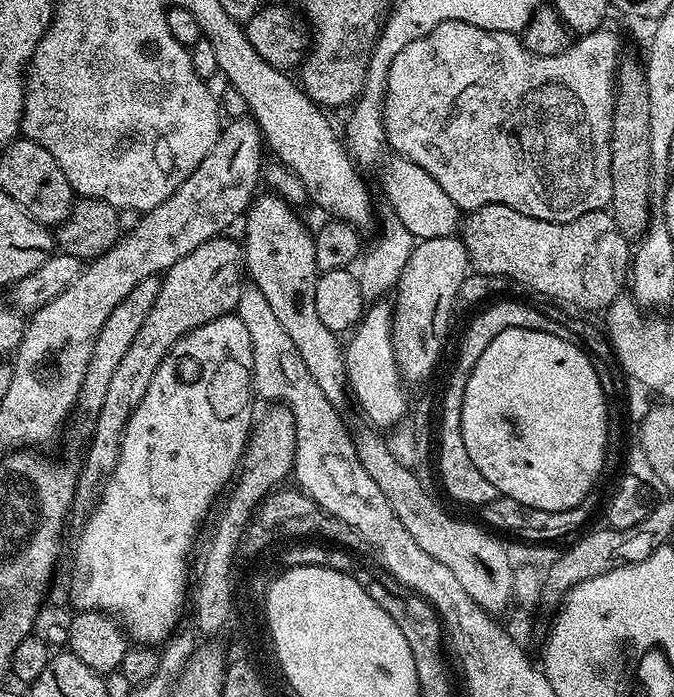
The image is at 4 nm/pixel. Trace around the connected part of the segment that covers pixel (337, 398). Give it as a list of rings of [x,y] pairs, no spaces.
[[[257,195],[243,217],[245,271],[253,287],[262,291],[266,302],[273,307],[278,322],[298,349],[302,362],[322,394],[337,408],[348,400],[343,345],[339,335],[327,329],[315,309],[316,277],[314,238],[310,232],[296,225],[293,209],[275,195]]]

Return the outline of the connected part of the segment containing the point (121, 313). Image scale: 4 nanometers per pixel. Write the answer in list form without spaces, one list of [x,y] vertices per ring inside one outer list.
[[[159,275],[146,278],[126,294],[126,298],[106,318],[102,330],[96,335],[96,347],[92,354],[92,361],[88,363],[88,369],[84,375],[84,381],[80,387],[80,398],[78,401],[78,412],[88,419],[88,422],[95,421],[98,410],[102,406],[102,398],[106,398],[106,390],[110,387],[110,377],[114,375],[114,370],[118,370],[118,362],[126,354],[130,342],[134,342],[134,334],[142,326],[146,314],[150,314],[150,306],[154,306],[154,301],[158,299],[161,277]]]

